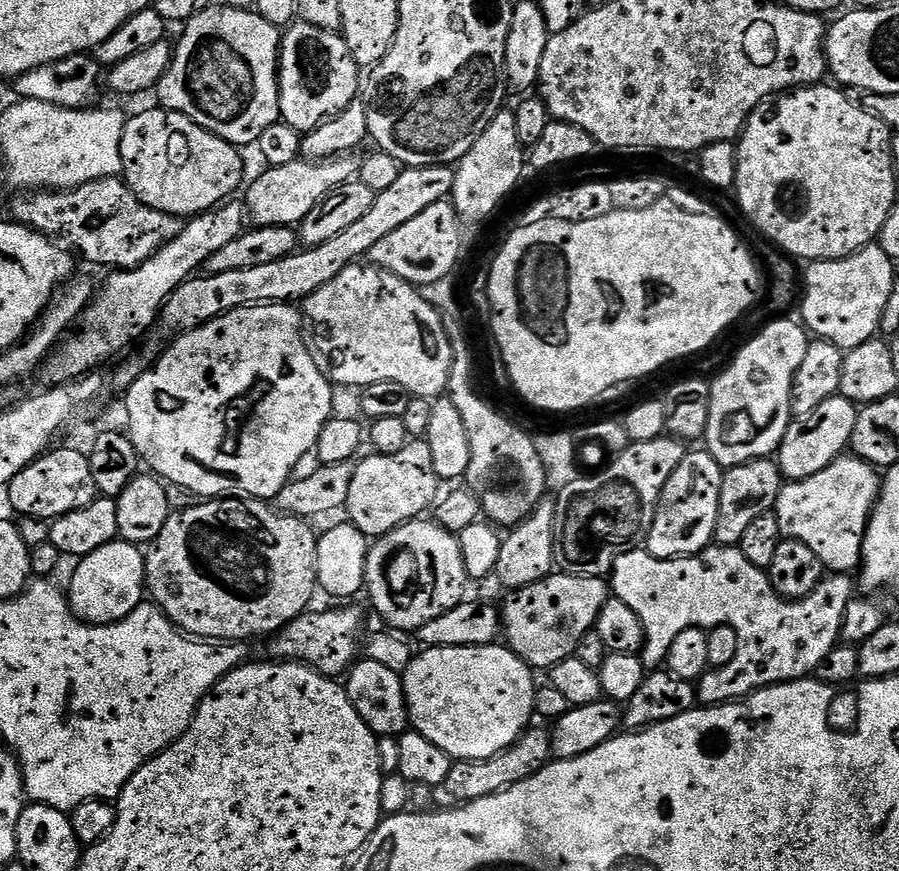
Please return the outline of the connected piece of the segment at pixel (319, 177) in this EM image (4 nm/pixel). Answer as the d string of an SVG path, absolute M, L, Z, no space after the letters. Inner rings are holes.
M341 154L330 160L313 162L303 158L290 162L286 166L265 167L264 173L253 182L249 183L248 200L246 199L246 216L257 228L266 226L282 226L292 228L299 226L326 198L326 194L333 192L338 186L349 183L357 175L358 160L355 155Z

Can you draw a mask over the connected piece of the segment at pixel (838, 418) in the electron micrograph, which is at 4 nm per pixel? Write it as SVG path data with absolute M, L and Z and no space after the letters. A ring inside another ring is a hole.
M837 394L826 398L826 402L822 402L822 406L814 410L814 414L793 419L778 449L781 477L788 482L805 480L818 474L818 470L826 470L826 466L845 455L852 442L857 411L857 405L851 404L845 396Z

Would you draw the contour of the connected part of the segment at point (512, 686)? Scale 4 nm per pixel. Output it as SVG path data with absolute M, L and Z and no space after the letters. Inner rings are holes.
M495 643L478 646L477 648L424 648L421 653L421 656L420 653L413 655L408 668L402 674L404 693L408 703L408 718L411 727L415 731L422 733L426 738L430 738L430 742L434 742L434 746L446 750L446 754L452 757L453 761L488 760L491 756L499 756L501 752L507 752L524 735L529 725L533 723L538 681L532 677L535 676L533 669L528 667L528 664L522 657L513 654L511 648Z

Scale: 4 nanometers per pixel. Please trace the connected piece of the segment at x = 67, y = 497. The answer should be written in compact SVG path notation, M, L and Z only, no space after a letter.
M53 447L35 460L26 470L22 470L6 485L8 500L17 517L29 516L54 521L62 514L82 510L98 498L94 486L94 473L90 471L87 455L76 448Z

